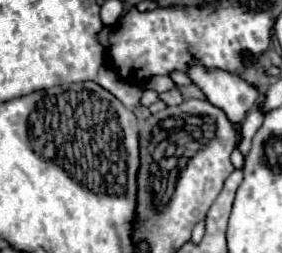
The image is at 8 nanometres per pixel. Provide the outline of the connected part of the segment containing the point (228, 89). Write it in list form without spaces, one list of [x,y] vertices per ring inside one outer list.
[[[194,57],[188,63],[186,75],[192,79],[196,87],[202,89],[206,99],[218,109],[222,109],[226,117],[232,121],[238,147],[242,143],[242,123],[248,111],[258,103],[260,91],[236,73],[202,67]]]

